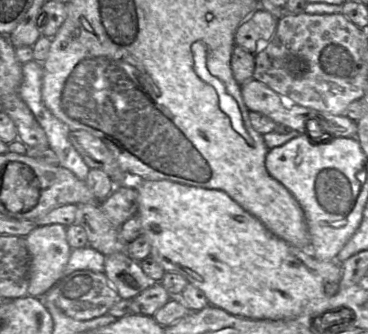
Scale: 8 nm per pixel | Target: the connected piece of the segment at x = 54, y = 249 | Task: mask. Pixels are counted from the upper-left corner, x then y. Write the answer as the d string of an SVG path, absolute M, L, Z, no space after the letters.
M62 224L36 226L26 236L29 253L28 294L40 298L63 276L71 247Z

